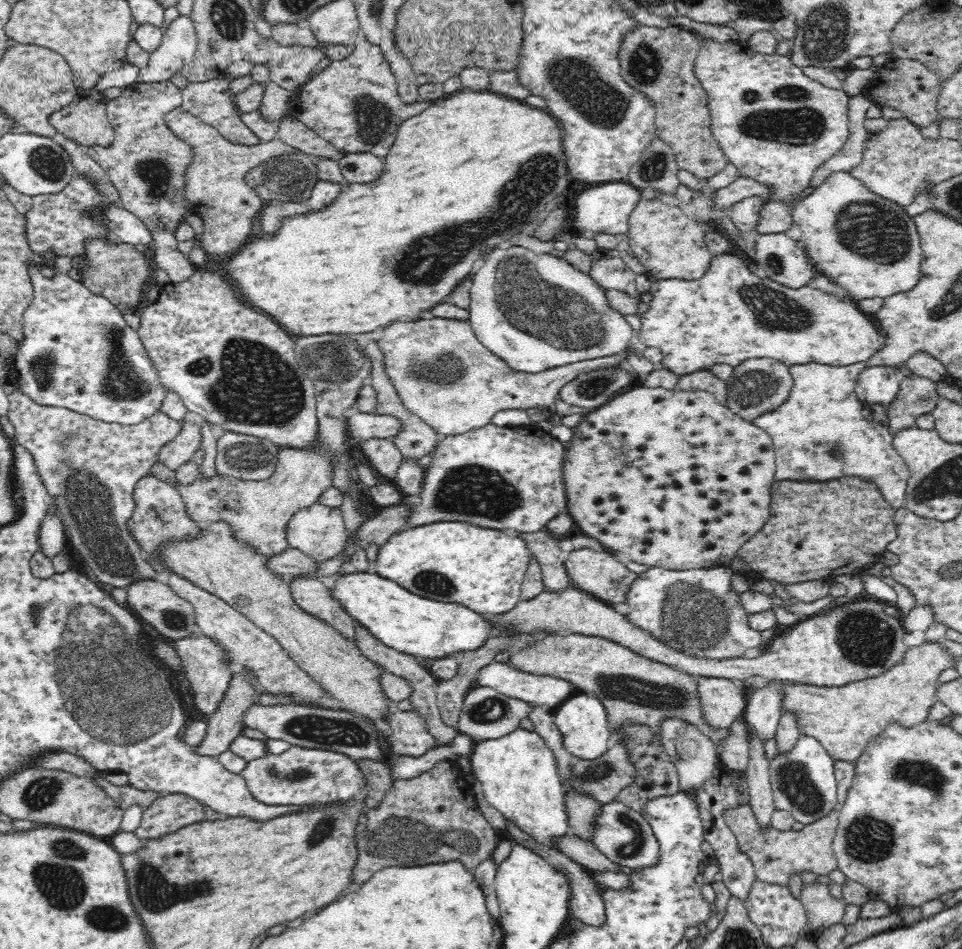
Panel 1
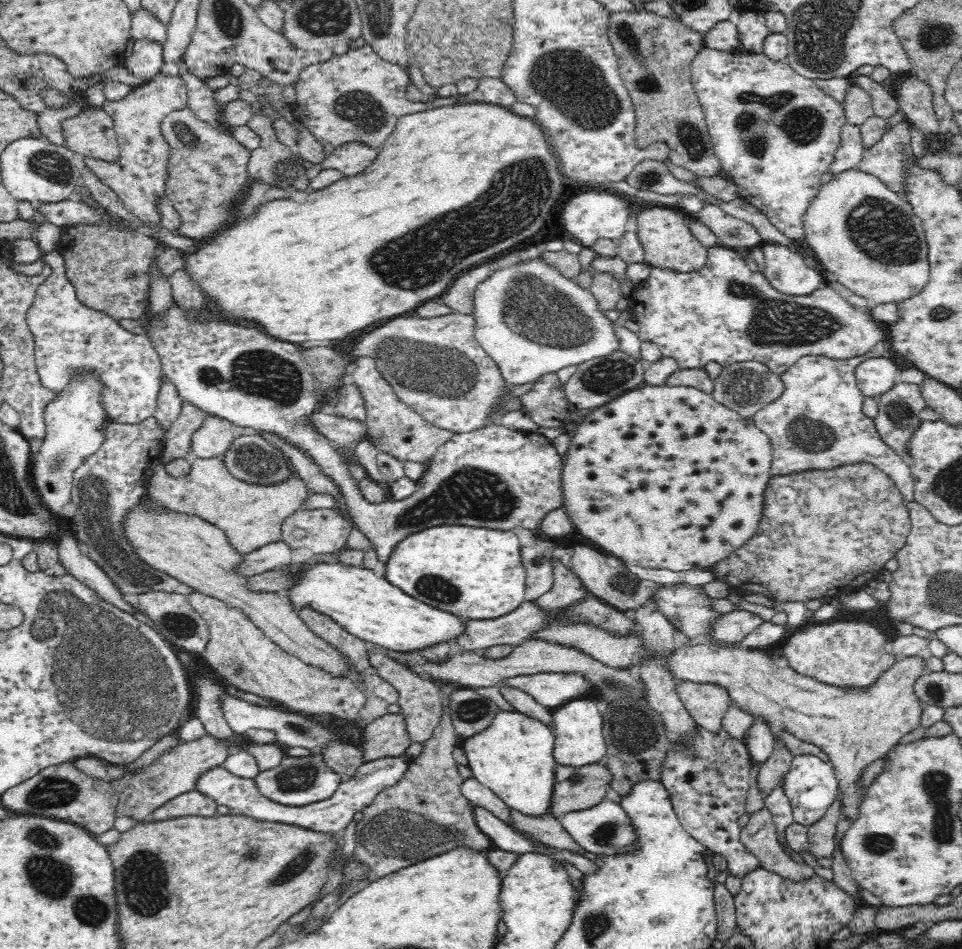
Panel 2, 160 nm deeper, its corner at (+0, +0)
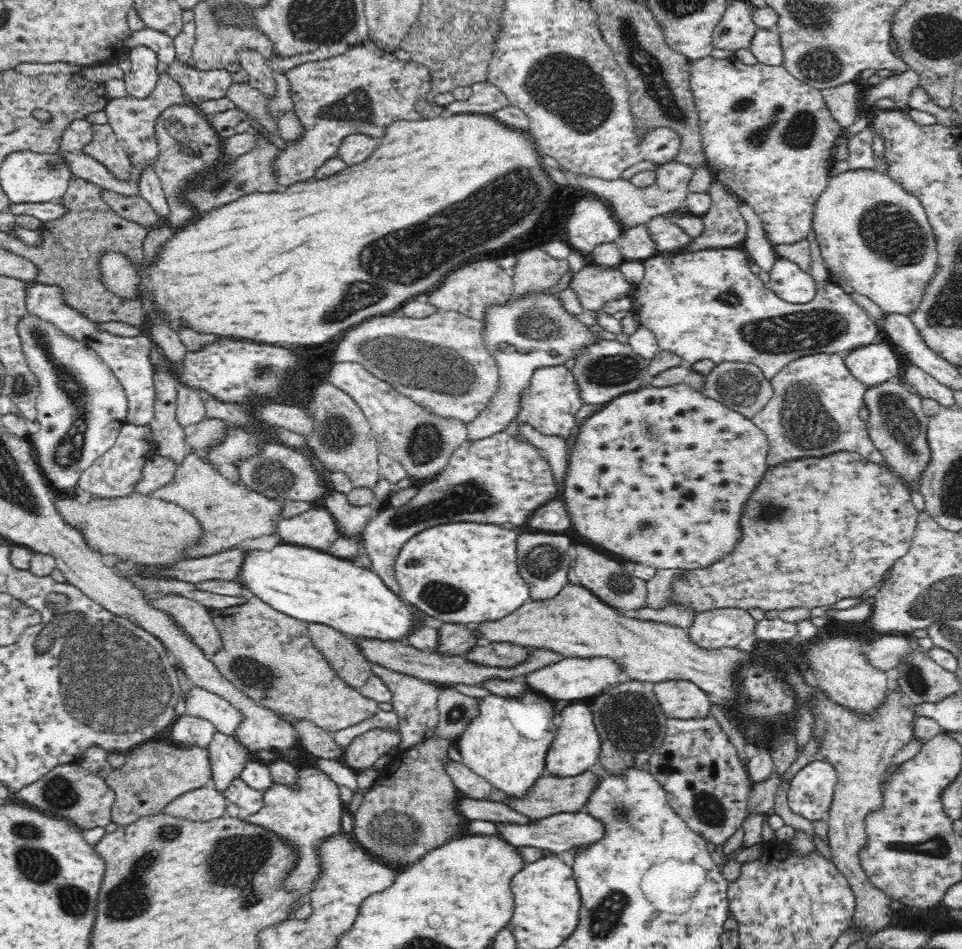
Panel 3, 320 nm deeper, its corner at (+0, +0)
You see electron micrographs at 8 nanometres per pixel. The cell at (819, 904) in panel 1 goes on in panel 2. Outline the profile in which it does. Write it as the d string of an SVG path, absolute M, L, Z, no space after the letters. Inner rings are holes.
M768 809L760 810L750 815L749 820L748 825L741 830L740 843L760 861L762 867L790 880L802 880L802 878L814 876L815 873L812 866L805 862L794 861L780 847L780 844L777 842L777 829L773 816Z

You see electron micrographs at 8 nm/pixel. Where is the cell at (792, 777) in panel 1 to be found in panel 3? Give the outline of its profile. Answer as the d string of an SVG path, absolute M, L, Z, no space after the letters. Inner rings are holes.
M823 758L804 766L793 778L788 790L792 812L808 820L825 819L832 805L837 783L836 770Z

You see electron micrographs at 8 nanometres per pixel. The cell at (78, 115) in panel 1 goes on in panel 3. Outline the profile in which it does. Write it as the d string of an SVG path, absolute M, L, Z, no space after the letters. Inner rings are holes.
M109 123L93 124L93 139L83 148L83 153L100 161L118 181L131 179L132 165L128 153Z

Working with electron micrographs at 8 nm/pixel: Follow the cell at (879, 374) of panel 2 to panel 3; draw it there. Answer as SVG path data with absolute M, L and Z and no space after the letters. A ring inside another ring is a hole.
M885 340L880 344L870 344L864 347L854 348L850 353L843 354L848 370L868 387L882 384L890 380L898 380L898 374L901 371L901 362L899 356L895 354L893 345Z

